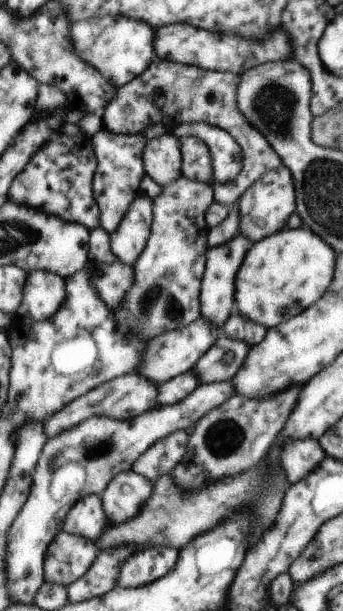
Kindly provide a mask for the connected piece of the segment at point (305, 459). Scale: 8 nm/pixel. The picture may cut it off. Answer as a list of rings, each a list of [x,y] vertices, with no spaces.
[[[315,440],[285,442],[280,457],[289,486],[302,481],[311,470],[322,463],[326,456],[320,442]]]

